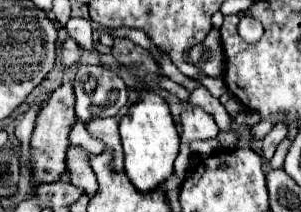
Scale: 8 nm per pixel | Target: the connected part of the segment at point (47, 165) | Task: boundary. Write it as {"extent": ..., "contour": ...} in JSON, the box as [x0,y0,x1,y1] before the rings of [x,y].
{"extent":[31,83,75,183],"contour":[[[63,83],[59,89],[53,91],[49,101],[43,105],[41,113],[37,115],[33,139],[31,139],[31,149],[33,149],[33,175],[41,183],[51,183],[57,181],[59,175],[65,171],[65,153],[67,153],[67,135],[71,127],[75,125],[75,93],[71,83]]]}

